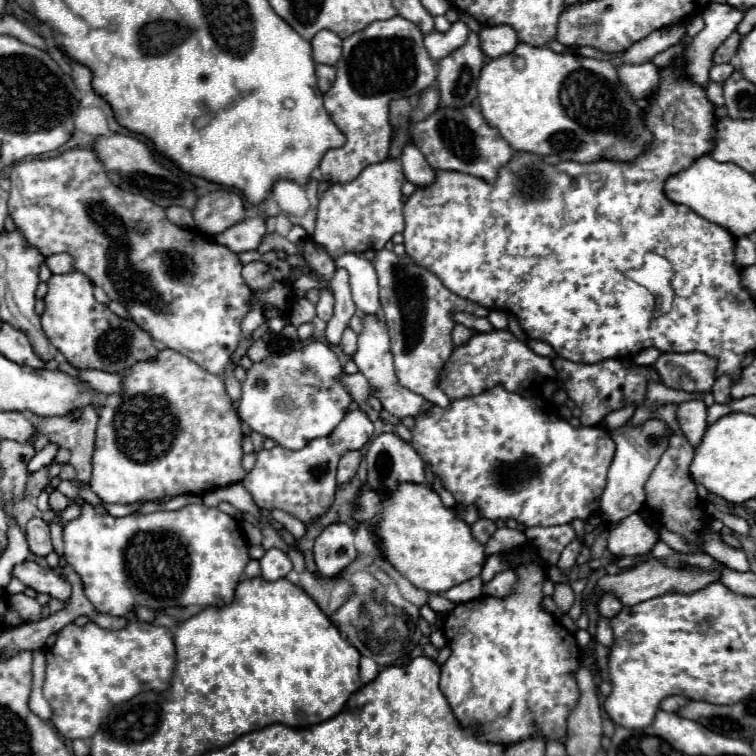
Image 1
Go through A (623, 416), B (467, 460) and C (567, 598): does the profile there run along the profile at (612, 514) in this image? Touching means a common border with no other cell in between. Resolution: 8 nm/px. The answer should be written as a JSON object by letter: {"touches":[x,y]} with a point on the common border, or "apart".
{"A":{"touches":[619,426]},"B":{"touches":[607,470]},"C":"apart"}

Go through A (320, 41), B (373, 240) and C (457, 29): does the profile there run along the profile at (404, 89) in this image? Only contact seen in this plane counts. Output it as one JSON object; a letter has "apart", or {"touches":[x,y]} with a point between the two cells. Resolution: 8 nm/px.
{"A":{"touches":[341,52]},"B":{"touches":[361,171]},"C":{"touches":[427,50]}}

